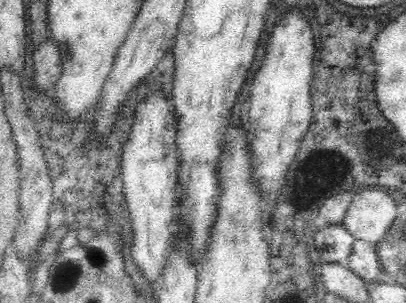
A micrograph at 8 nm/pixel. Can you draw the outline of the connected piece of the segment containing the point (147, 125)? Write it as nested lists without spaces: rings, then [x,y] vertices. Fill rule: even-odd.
[[[153,89],[138,102],[121,154],[122,180],[132,233],[130,254],[155,285],[159,282],[161,266],[172,236],[169,225],[175,213],[178,188],[179,148],[176,136],[179,117],[174,112],[172,102],[172,96],[163,89]]]

